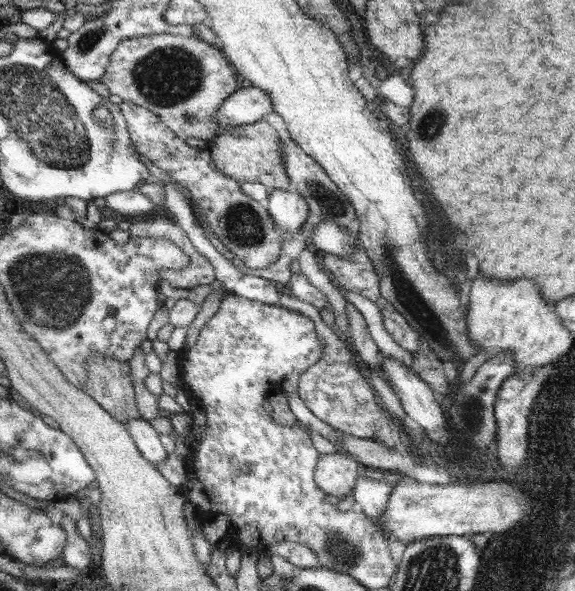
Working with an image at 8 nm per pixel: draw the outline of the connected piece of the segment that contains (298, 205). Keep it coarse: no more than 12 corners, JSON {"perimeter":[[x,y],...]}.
{"perimeter":[[275,189],[267,208],[281,233],[297,235],[312,213],[297,189]]}

